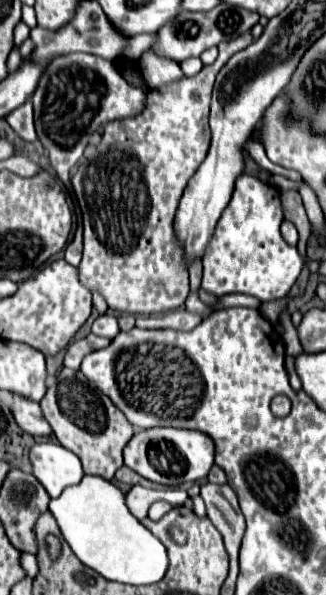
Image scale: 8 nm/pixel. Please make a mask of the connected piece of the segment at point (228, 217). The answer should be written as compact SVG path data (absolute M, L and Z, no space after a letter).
M248 174L240 176L236 180L232 200L224 208L224 212L222 212L222 216L214 228L214 234L206 246L206 252L202 256L202 262L204 262L202 288L206 292L218 296L218 298L224 294L230 294L230 292L256 296L260 302L284 298L290 292L292 284L296 282L296 278L304 266L304 260L302 260L298 248L290 246L282 238L282 234L280 234L280 222L282 220L284 220L284 214L282 214L282 202L280 202L278 190L260 182L254 176L248 176Z

